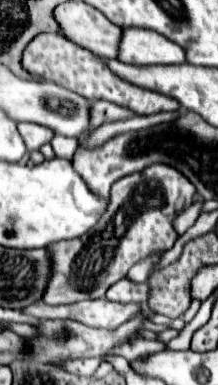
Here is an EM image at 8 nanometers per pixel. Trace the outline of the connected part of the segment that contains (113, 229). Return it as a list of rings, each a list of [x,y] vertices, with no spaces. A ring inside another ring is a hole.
[[[166,164],[148,166],[142,174],[134,172],[114,182],[110,204],[92,230],[80,238],[50,244],[54,268],[42,300],[48,304],[72,304],[104,298],[106,290],[122,280],[136,262],[174,246],[178,240],[174,220],[182,210],[192,206],[194,196],[196,190],[188,178]]]

